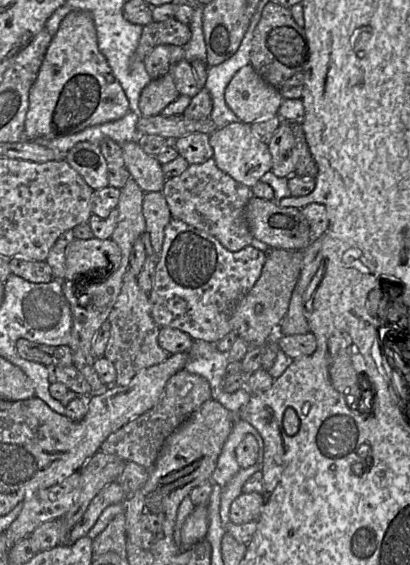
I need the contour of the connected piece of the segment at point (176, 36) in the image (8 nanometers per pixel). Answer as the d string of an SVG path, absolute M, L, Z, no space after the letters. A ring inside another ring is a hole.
M172 18L161 22L151 22L143 26L136 49L137 56L144 61L146 56L158 45L185 46L191 38L189 25Z

